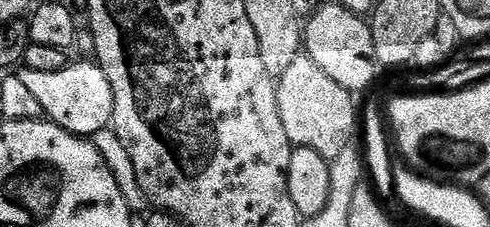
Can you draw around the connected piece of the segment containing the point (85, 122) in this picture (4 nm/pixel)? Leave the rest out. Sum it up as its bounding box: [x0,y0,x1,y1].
[26,59,113,138]

